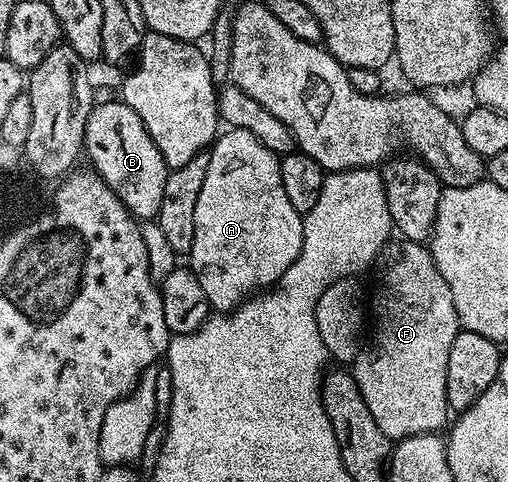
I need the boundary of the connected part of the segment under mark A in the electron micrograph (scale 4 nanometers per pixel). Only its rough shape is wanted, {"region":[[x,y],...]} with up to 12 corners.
{"region":[[249,130],[212,143],[189,267],[230,314],[278,285],[305,220]]}

